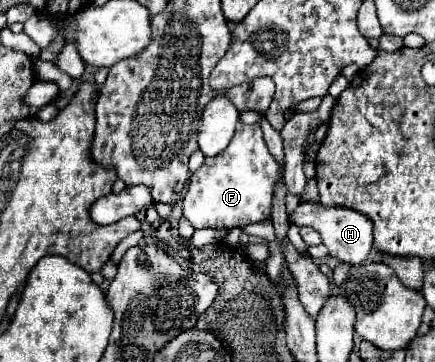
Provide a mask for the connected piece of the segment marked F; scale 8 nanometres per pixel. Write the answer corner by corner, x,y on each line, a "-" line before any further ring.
239,122
229,146
221,154
213,158
205,158
203,166
191,174
189,188
183,198
183,214
195,228
237,228
237,226
261,222
271,216
271,200
279,176
281,176
281,168
277,166
275,158
267,150
261,126
259,124
247,126

